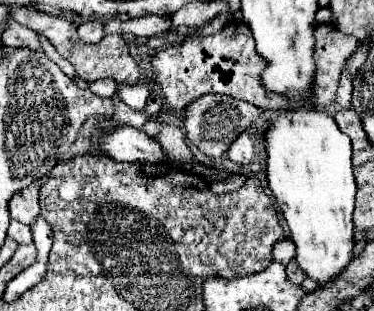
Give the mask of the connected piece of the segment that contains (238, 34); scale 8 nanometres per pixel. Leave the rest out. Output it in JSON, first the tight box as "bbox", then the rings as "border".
{"bbox":[152,21,296,111],"border":[[[230,21],[216,35],[189,38],[182,45],[170,45],[156,51],[152,57],[152,81],[160,87],[166,103],[174,111],[186,109],[194,99],[206,93],[230,95],[264,109],[282,111],[286,105],[296,105],[288,97],[262,89],[262,69],[266,61],[258,57],[250,27],[244,21]]]}

